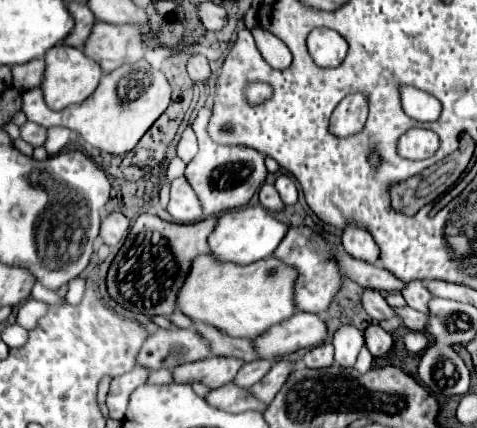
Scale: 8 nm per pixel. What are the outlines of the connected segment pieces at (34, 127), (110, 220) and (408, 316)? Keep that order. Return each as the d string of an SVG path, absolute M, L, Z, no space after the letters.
M25 122L19 130L21 130L21 138L25 142L29 142L31 146L43 146L43 142L45 142L45 128L41 128L35 122Z
M109 214L101 220L101 242L107 246L117 246L129 234L129 220L123 214Z
M405 306L405 308L397 308L395 312L397 312L397 316L403 318L403 324L405 324L409 330L417 330L417 332L425 332L425 330L427 330L429 314L417 312L417 310L409 308L409 306Z

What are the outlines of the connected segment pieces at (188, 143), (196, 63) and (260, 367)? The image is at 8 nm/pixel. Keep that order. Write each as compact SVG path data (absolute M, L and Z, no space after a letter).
M187 126L181 140L179 140L179 146L177 146L177 156L185 162L189 162L197 152L197 140L195 140L195 132Z
M195 54L191 56L189 64L187 64L187 72L191 76L193 82L201 82L201 84L207 84L209 78L211 78L211 68L209 68L209 62L205 56L201 54Z
M253 360L253 362L247 362L235 376L235 384L237 386L243 386L243 388L249 388L253 384L257 384L271 368L273 360Z

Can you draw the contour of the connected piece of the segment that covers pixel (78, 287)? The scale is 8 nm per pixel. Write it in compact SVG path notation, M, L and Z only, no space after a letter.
M73 278L69 284L69 290L67 290L67 300L69 302L79 302L81 300L81 296L83 296L83 280L81 278Z

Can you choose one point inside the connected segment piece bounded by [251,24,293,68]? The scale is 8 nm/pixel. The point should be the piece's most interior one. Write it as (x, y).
(274, 51)

